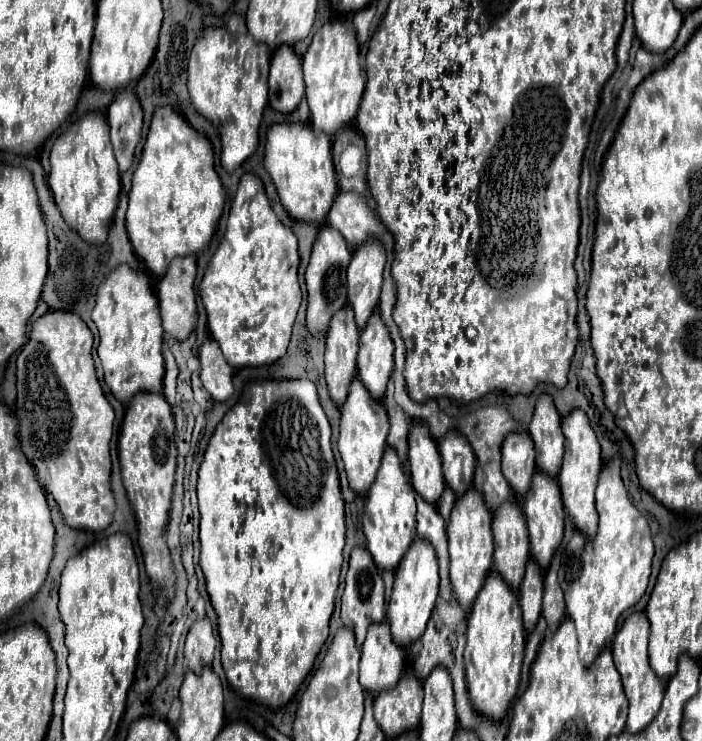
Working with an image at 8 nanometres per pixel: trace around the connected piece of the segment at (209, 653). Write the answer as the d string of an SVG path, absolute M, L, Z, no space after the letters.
M207 617L197 619L185 639L185 665L191 671L201 669L201 665L209 665L215 653L215 635Z

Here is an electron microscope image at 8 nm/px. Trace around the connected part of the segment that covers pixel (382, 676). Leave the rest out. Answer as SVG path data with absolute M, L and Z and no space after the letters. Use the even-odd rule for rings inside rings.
M371 623L367 629L367 639L361 647L361 685L377 695L381 689L393 687L405 671L405 651L393 641L391 629L387 623Z

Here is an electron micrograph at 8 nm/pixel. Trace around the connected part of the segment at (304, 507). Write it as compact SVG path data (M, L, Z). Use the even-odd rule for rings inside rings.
M263 379L247 385L243 389L235 407L231 407L221 423L217 425L209 447L205 451L203 463L199 467L199 485L197 485L197 499L199 499L199 539L201 539L201 569L207 581L207 593L211 597L211 605L219 615L219 637L221 637L221 663L227 675L229 685L251 699L257 699L271 709L277 709L289 703L305 681L307 673L311 671L317 653L321 651L323 643L329 635L329 619L335 607L335 591L339 585L339 573L343 563L343 545L345 545L345 513L343 513L343 497L339 489L339 475L337 465L331 451L331 427L329 421L319 405L317 389L307 379Z

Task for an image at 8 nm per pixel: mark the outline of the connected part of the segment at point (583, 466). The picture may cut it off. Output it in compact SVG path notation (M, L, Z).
M573 409L563 421L561 421L561 429L565 435L565 457L563 457L563 465L561 471L557 475L559 487L561 487L561 495L563 495L563 505L569 511L573 525L577 525L577 529L593 535L595 533L595 487L597 487L597 475L601 469L601 447L597 441L597 435L585 415L585 411L581 409Z

